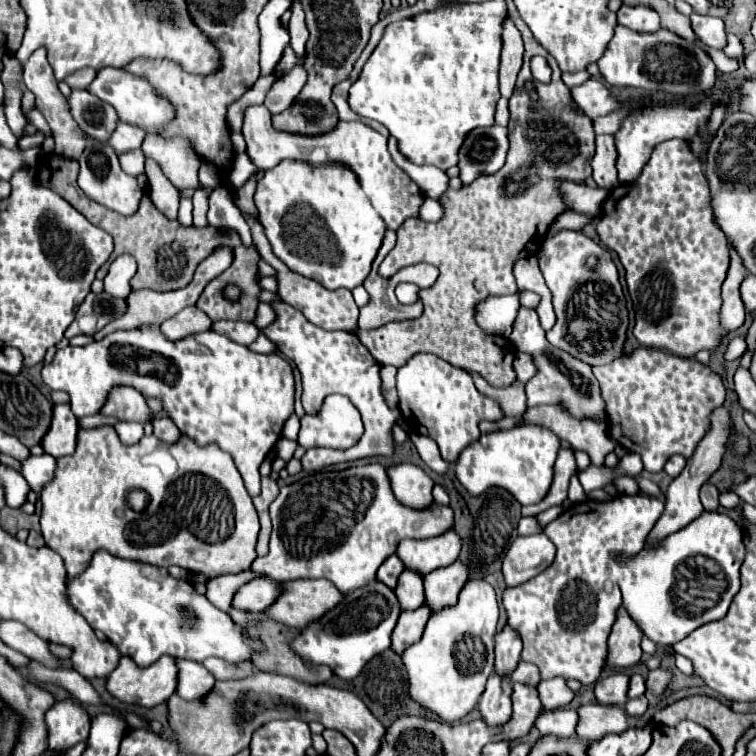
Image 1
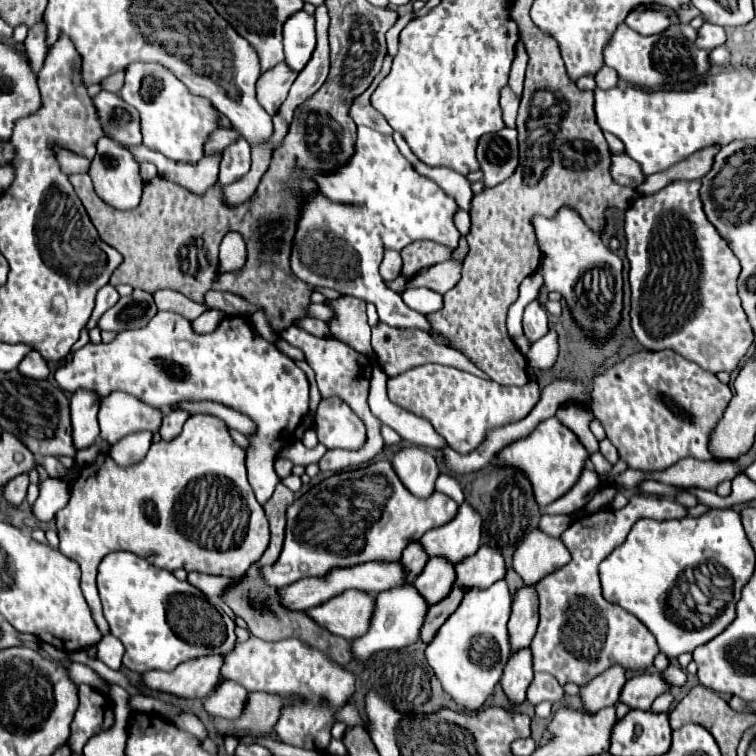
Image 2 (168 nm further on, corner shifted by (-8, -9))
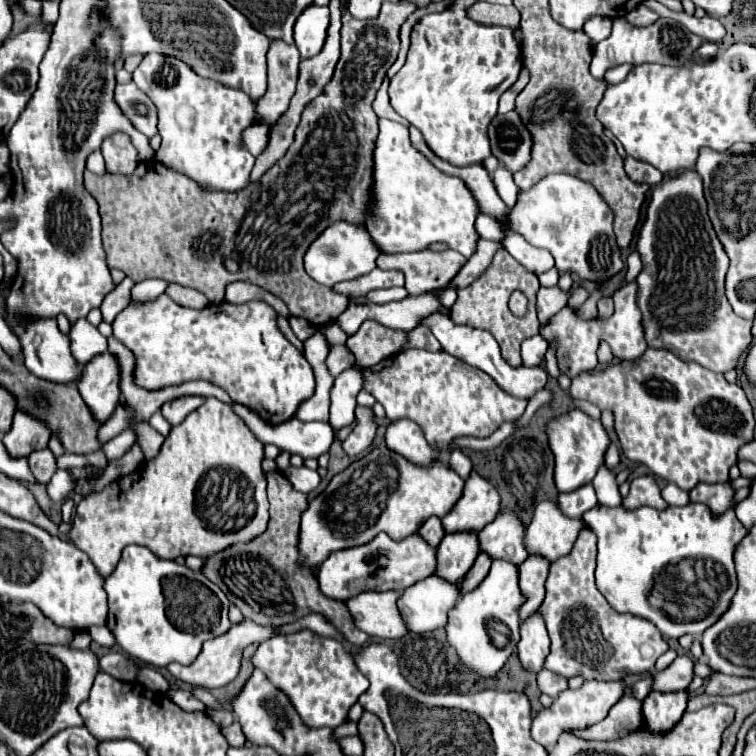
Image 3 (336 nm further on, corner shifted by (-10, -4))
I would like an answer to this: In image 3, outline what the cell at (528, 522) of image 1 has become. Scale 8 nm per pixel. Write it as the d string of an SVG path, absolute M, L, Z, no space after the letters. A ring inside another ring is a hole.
M586 484L574 492L560 494L556 504L558 504L558 508L562 508L562 514L568 514L570 518L582 518L582 514L586 510L594 508L598 504L598 500L594 494L594 486Z

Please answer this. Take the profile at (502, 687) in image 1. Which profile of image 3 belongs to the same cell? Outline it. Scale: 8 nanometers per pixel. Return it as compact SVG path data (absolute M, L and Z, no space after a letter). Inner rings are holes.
M536 612L520 626L520 642L516 646L516 656L524 670L538 674L548 652L550 652L548 632L540 614Z

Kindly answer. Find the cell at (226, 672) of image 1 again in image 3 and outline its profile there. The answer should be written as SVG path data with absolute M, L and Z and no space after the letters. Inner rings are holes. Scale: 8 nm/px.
M308 628L262 642L250 662L262 670L278 690L290 696L292 706L308 728L338 728L346 722L350 706L354 706L358 696L368 688L368 680L354 666L354 658L342 642L320 636Z

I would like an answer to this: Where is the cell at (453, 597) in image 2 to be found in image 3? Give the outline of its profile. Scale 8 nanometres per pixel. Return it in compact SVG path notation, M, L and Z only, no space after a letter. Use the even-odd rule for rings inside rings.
M478 554L476 562L472 564L472 568L468 570L468 574L466 574L466 576L464 576L464 580L460 582L462 592L470 592L470 590L474 590L474 588L482 582L482 578L488 574L490 564L492 564L490 556L486 556L486 554Z

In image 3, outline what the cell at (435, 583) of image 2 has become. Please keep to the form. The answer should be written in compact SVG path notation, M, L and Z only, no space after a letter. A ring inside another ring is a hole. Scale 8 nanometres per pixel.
M476 532L468 534L448 534L436 548L436 572L450 582L460 582L478 556Z

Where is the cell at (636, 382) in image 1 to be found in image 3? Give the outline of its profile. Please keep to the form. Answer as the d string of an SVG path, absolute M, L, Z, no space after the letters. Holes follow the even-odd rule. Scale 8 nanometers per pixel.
M648 348L640 358L636 360L630 360L630 362L616 362L616 364L610 364L608 368L602 368L602 370L592 370L592 372L582 372L578 376L572 378L572 386L570 386L570 392L572 392L572 398L576 400L588 400L592 404L596 404L600 410L610 410L614 414L614 422L616 422L616 434L620 438L620 448L622 448L622 454L636 462L636 464L644 464L650 472L654 472L658 478L666 480L666 482L672 482L676 484L678 488L682 490L692 490L698 482L726 482L728 480L728 470L730 466L736 464L736 452L742 444L750 442L754 436L752 436L752 430L754 430L754 416L752 416L752 406L744 394L744 390L738 386L738 384L730 384L726 382L726 378L722 374L716 374L716 372L710 372L694 362L682 362L680 358L676 358L674 354L670 354L668 350L654 350L654 348Z

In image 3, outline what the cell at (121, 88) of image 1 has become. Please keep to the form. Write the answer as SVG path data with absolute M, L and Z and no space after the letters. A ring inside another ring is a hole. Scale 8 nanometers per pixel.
M146 54L140 66L134 70L132 80L136 86L150 96L158 110L158 134L162 136L156 160L166 168L186 174L198 184L212 190L242 190L250 182L250 172L254 166L254 156L242 148L240 134L254 122L254 102L240 90L230 90L220 82L200 78L184 62L176 58L166 58L162 54Z

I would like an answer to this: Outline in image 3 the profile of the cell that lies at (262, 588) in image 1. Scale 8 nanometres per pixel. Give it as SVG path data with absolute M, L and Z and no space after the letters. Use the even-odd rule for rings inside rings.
M384 532L378 534L372 542L350 548L350 550L338 550L326 558L316 570L316 578L320 584L320 592L326 598L334 600L346 600L366 590L404 590L422 578L428 578L434 572L436 566L436 548L430 548L418 534L412 534L404 538L402 542L390 540Z

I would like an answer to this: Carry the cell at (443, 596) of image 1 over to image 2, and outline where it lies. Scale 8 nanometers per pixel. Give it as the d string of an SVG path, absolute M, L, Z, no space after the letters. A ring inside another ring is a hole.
M482 545L474 555L456 563L456 585L464 589L490 587L498 579L504 579L504 575L504 557L490 545Z

